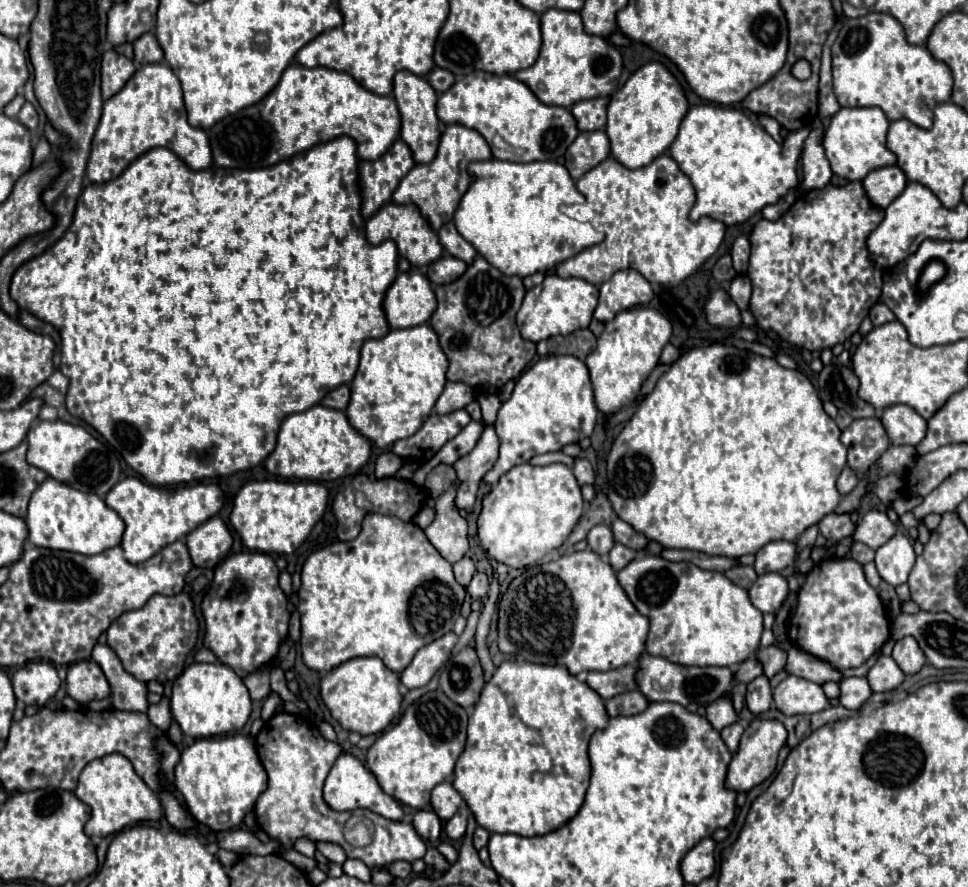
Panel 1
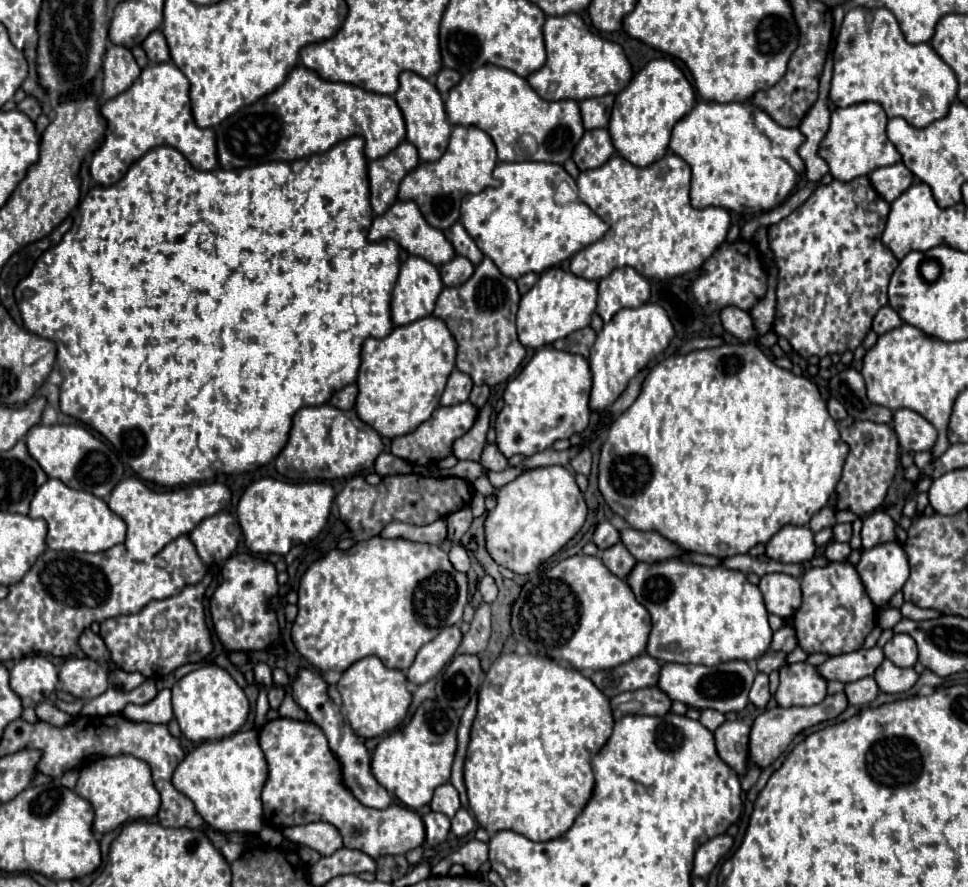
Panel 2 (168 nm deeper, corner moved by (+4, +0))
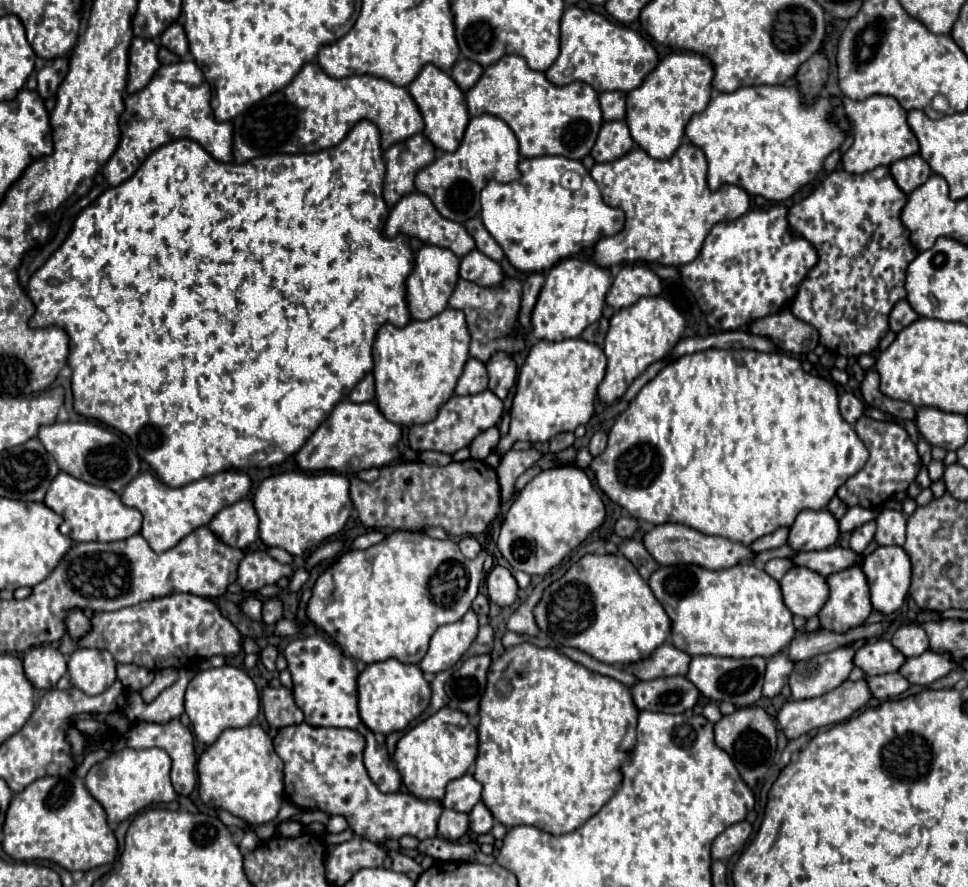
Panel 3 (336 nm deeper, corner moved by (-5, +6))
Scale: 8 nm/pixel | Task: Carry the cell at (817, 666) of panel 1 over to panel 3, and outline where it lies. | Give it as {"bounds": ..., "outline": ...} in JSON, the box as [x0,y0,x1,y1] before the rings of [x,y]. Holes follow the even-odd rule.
{"bounds":[855,638,907,676],"outline":[[[879,638],[877,642],[865,642],[855,654],[855,666],[859,666],[867,676],[897,672],[905,660],[907,658],[885,638]]]}

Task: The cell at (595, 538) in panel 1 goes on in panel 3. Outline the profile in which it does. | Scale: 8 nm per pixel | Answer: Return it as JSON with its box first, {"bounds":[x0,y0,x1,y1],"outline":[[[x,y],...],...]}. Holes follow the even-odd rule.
{"bounds":[615,518,639,538],"outline":[[[619,518],[615,524],[615,534],[621,538],[633,538],[639,530],[639,522],[635,518]]]}

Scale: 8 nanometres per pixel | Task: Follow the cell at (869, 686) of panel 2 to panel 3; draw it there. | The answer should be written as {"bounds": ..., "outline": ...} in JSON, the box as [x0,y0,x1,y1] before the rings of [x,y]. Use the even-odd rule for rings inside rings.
{"bounds":[867,672,909,700],"outline":[[[899,672],[883,674],[883,676],[869,676],[867,682],[869,682],[869,688],[871,688],[873,696],[879,698],[879,700],[899,696],[909,688],[909,682]]]}

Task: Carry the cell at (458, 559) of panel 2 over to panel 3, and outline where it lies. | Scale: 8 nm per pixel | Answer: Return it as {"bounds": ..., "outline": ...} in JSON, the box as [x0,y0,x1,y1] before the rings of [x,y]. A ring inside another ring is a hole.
{"bounds":[459,536,483,558],"outline":[[[463,536],[459,540],[459,548],[461,548],[461,552],[463,552],[465,558],[475,558],[483,550],[481,544],[477,542],[477,538],[473,538],[473,536]]]}

